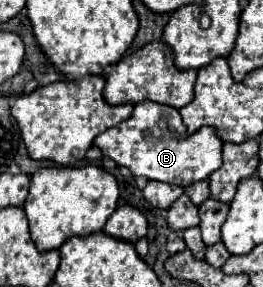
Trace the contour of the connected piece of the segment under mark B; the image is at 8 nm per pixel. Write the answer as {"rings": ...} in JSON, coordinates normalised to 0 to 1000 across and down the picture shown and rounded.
{"rings":[[[536,355],[513,362],[498,411],[376,467],[354,509],[369,509],[399,544],[437,557],[445,578],[490,585],[506,613],[551,613],[559,627],[635,634],[703,655],[734,634],[787,627],[802,599],[840,578],[848,495],[833,495],[817,453],[802,453],[795,439],[772,439],[772,453],[749,453],[711,481],[696,474],[703,439],[673,383],[589,355]]]}

